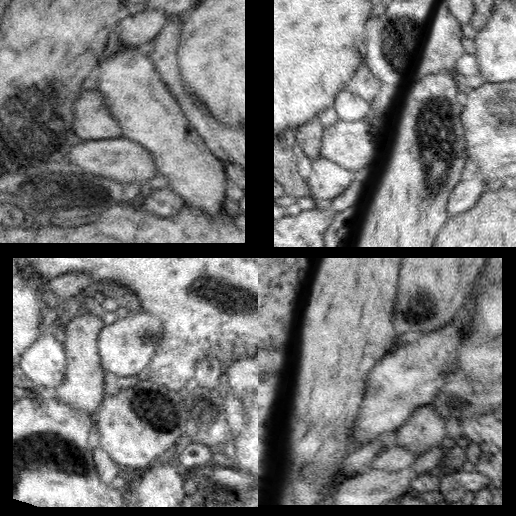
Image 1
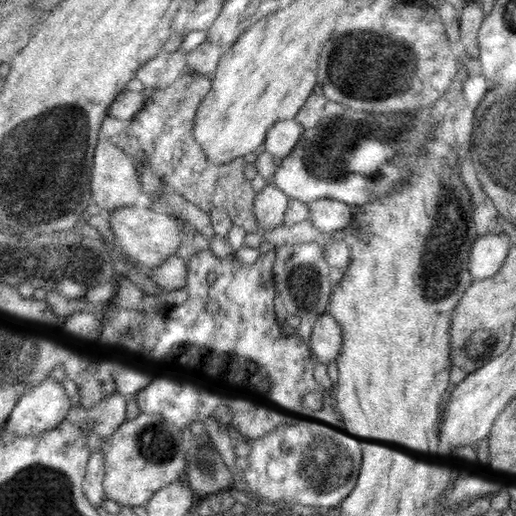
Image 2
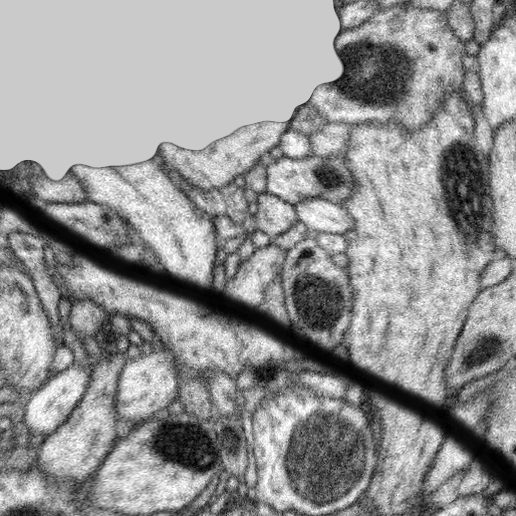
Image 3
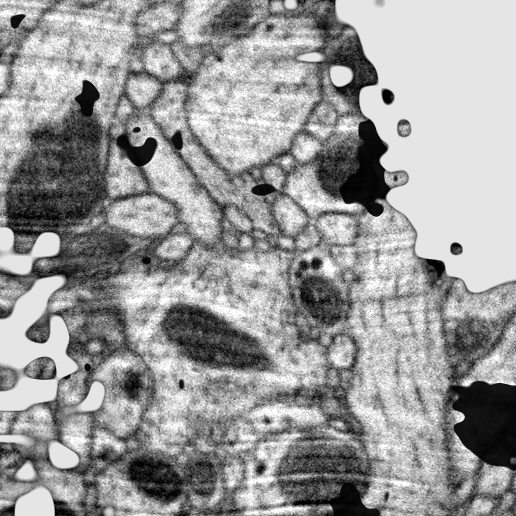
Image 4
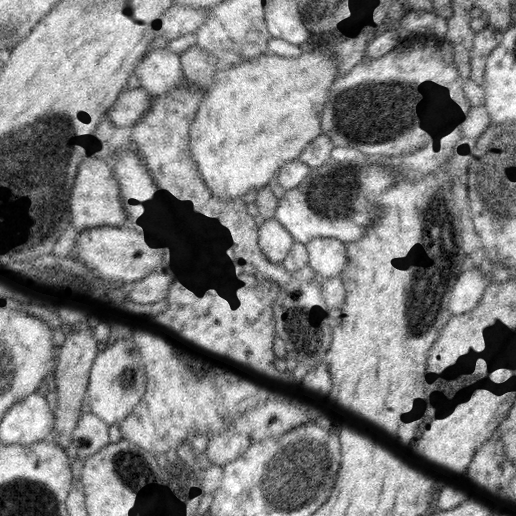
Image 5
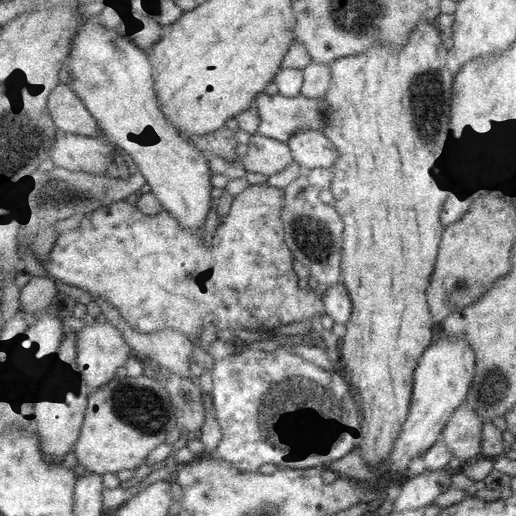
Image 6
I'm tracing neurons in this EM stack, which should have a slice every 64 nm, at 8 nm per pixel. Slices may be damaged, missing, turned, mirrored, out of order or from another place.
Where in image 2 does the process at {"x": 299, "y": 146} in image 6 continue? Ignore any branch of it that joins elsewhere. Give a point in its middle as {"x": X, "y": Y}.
{"x": 329, "y": 215}

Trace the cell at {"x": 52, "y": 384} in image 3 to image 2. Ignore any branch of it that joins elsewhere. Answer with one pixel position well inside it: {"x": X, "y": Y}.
{"x": 44, "y": 406}

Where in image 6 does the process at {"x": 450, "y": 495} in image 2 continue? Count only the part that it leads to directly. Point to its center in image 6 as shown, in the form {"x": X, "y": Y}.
{"x": 418, "y": 493}

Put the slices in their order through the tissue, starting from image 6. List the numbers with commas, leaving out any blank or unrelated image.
6, 3, 1, 4, 5, 2

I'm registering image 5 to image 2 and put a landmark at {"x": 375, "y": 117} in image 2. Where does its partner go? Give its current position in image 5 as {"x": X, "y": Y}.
{"x": 378, "y": 156}

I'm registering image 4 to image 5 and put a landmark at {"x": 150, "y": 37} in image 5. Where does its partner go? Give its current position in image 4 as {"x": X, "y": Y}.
{"x": 146, "y": 28}

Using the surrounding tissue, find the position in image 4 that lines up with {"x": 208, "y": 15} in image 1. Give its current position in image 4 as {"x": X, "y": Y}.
{"x": 201, "y": 87}

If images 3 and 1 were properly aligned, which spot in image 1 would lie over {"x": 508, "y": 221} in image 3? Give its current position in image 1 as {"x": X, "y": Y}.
{"x": 477, "y": 148}

